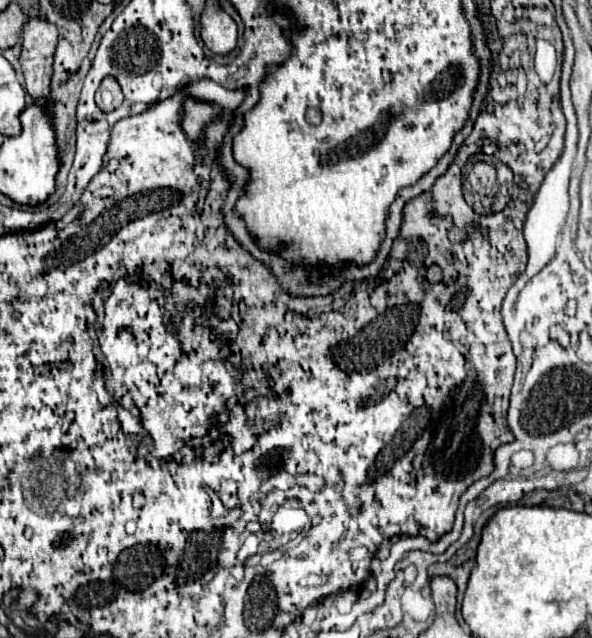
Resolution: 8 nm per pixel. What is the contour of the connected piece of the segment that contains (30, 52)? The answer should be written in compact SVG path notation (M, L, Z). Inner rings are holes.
M34 17L24 25L24 45L20 55L20 67L26 77L26 91L34 101L46 101L50 97L52 55L58 43L56 25L46 19Z

